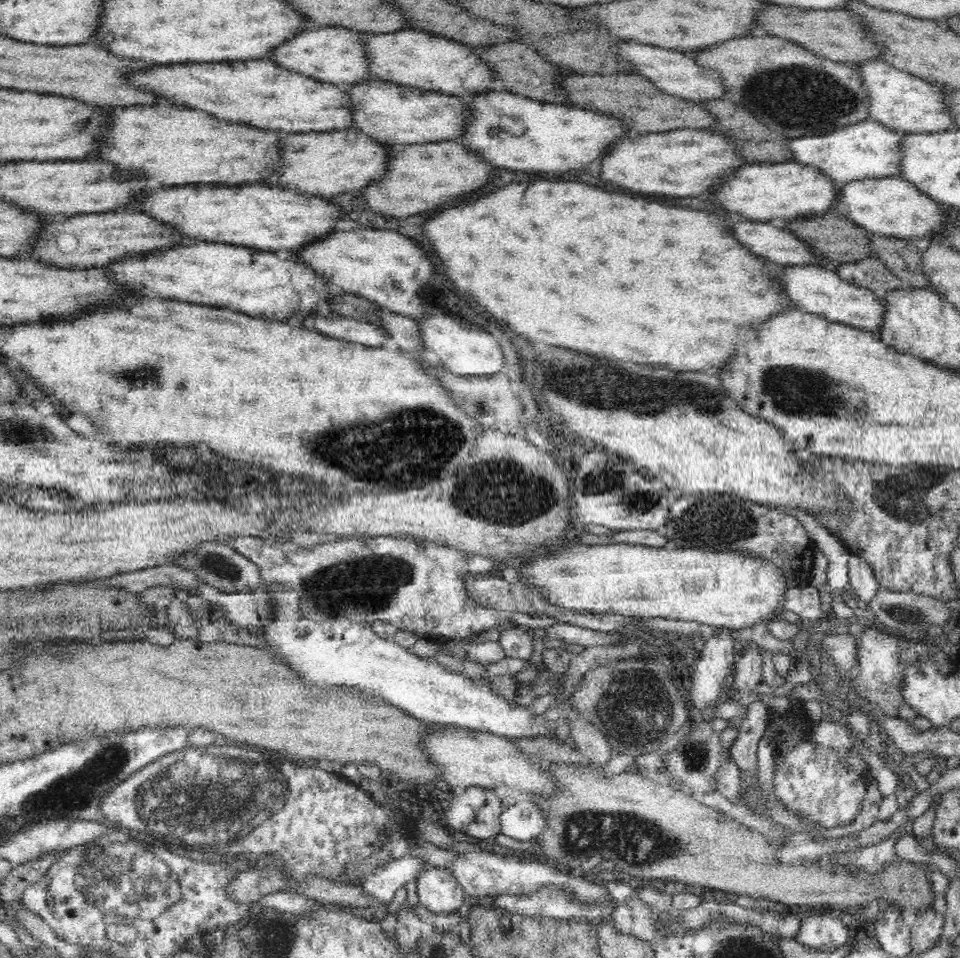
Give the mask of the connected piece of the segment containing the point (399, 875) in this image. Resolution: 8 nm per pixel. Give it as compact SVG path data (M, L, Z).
M412 855L394 858L388 860L384 866L376 868L374 873L364 878L364 882L360 880L356 887L360 887L360 891L364 891L364 895L369 898L378 899L380 904L389 906L394 900L396 890L404 887L409 881L416 881L418 872L425 866L427 865L422 859Z

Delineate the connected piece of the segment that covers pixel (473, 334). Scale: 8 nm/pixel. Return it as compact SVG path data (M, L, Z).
M434 314L431 318L417 319L428 351L435 351L445 371L461 376L488 376L506 372L504 352L496 337L484 330L474 330L466 321L450 315Z

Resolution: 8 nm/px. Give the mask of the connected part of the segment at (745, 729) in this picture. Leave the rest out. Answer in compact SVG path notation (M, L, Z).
M750 696L749 709L732 746L732 759L740 770L758 768L759 744L768 728L765 720L767 707L756 698L757 696Z

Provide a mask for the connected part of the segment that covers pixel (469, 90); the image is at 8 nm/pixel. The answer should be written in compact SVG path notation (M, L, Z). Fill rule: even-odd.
M416 28L393 33L368 34L367 39L368 53L371 55L371 74L379 79L447 93L461 99L503 89L498 72L486 63L478 47L464 45L459 41Z

